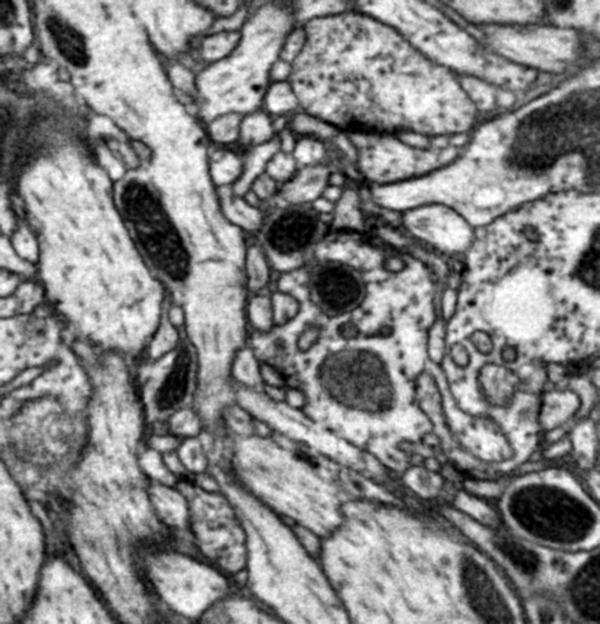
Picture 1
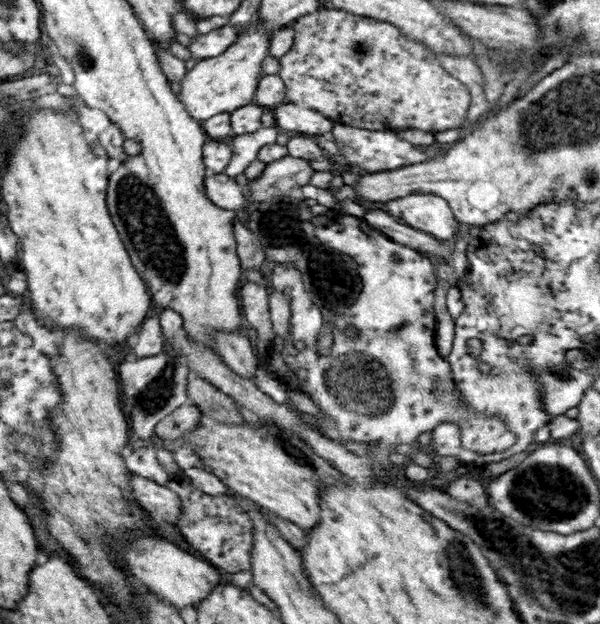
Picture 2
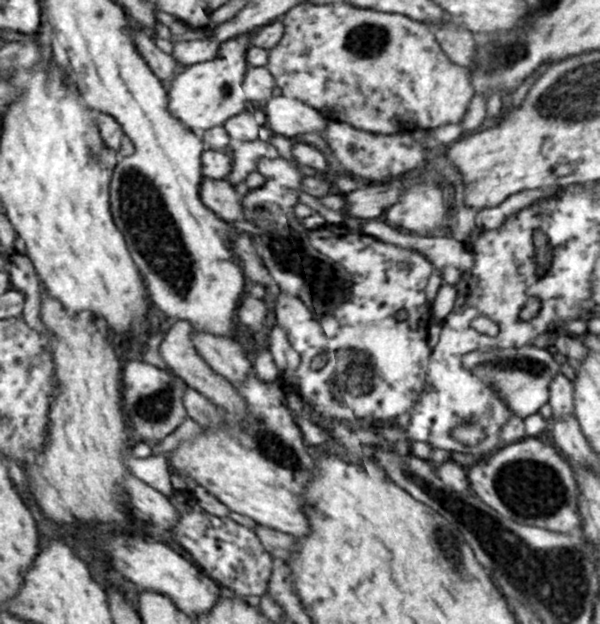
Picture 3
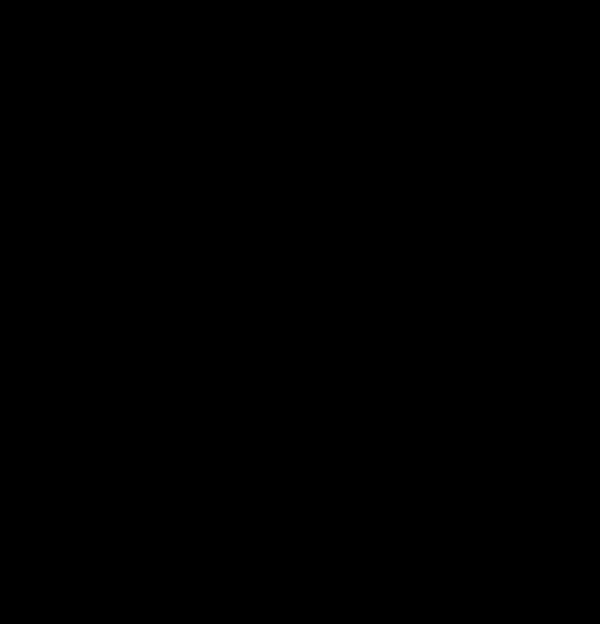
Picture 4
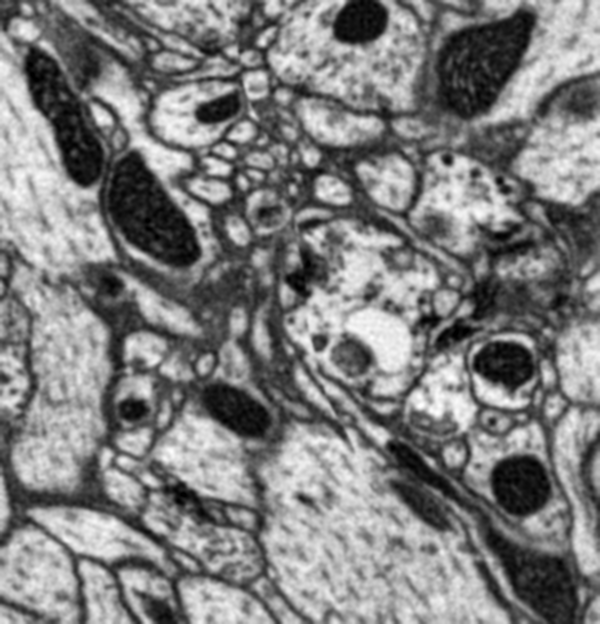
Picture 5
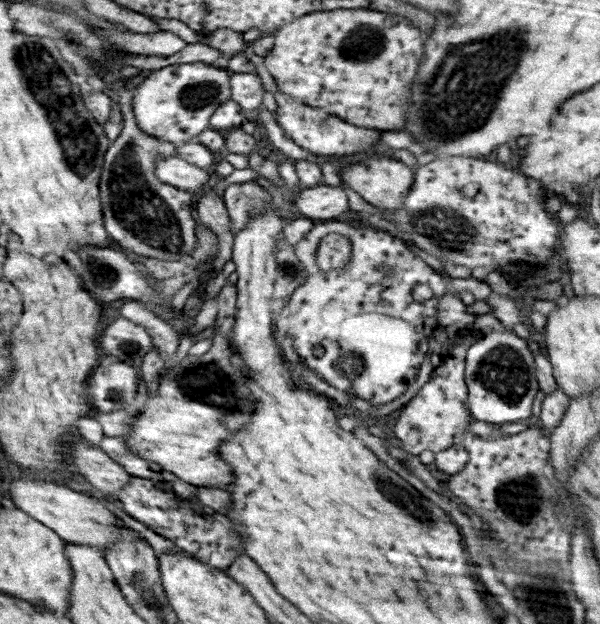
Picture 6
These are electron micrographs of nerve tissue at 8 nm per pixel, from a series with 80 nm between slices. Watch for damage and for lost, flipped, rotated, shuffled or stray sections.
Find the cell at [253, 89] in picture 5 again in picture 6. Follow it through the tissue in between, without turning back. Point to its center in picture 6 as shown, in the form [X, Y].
[246, 89]

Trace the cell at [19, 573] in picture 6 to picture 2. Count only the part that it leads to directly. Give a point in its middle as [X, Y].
[60, 606]

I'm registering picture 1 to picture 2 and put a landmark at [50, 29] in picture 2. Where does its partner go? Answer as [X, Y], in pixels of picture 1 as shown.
[39, 23]

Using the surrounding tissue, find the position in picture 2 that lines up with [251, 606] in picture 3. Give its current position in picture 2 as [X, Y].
[240, 584]

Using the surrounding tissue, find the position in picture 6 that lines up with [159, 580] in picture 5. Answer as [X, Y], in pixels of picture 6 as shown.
[154, 573]

